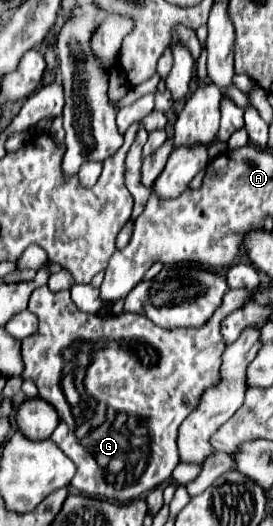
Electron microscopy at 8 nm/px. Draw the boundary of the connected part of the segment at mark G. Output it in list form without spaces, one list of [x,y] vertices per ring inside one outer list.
[[[46,285],[38,287],[32,293],[32,313],[40,319],[40,327],[32,337],[26,337],[22,341],[22,361],[24,361],[24,379],[32,379],[38,387],[38,395],[46,401],[50,401],[54,405],[54,409],[60,415],[60,423],[52,433],[52,441],[74,461],[76,465],[76,475],[72,479],[72,487],[76,493],[84,495],[84,497],[92,497],[92,499],[106,499],[106,501],[116,501],[116,503],[130,503],[134,499],[140,499],[144,495],[148,495],[152,489],[156,489],[160,483],[170,479],[170,469],[176,467],[178,463],[178,451],[176,451],[176,435],[178,435],[178,427],[180,423],[198,407],[198,401],[202,397],[202,393],[206,389],[210,389],[212,385],[220,383],[220,365],[222,365],[222,353],[226,349],[226,341],[220,335],[222,329],[222,319],[226,319],[226,315],[230,315],[232,311],[236,311],[238,307],[246,305],[252,301],[252,295],[256,291],[252,289],[228,289],[222,301],[222,307],[218,307],[218,311],[210,317],[210,323],[206,323],[206,327],[200,329],[174,329],[174,331],[166,331],[162,327],[154,327],[154,323],[150,323],[144,315],[138,313],[118,313],[114,317],[114,313],[108,313],[106,317],[98,315],[98,313],[82,313],[78,311],[78,307],[74,305],[74,301],[70,299],[70,291],[60,291],[60,293],[52,293]]]

